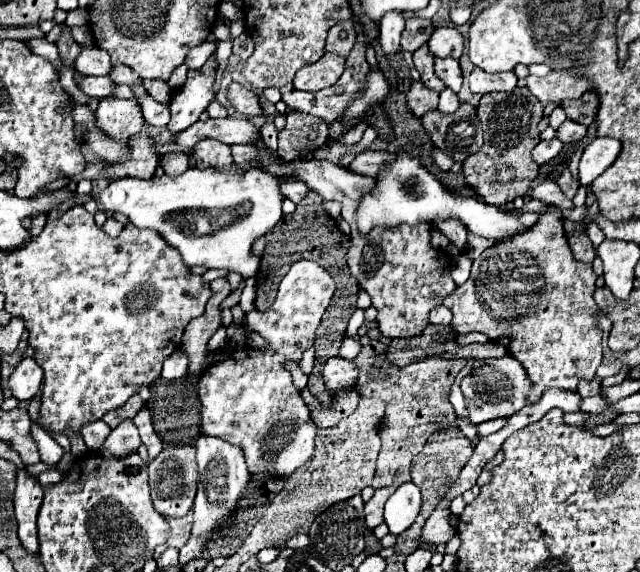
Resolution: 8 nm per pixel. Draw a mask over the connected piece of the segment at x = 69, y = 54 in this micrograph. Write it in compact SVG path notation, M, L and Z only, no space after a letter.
M63 26L63 34L61 34L61 38L57 40L57 48L59 48L59 52L61 52L63 62L67 62L67 64L73 66L73 62L75 62L79 50L81 50L81 46L71 38L67 26Z

